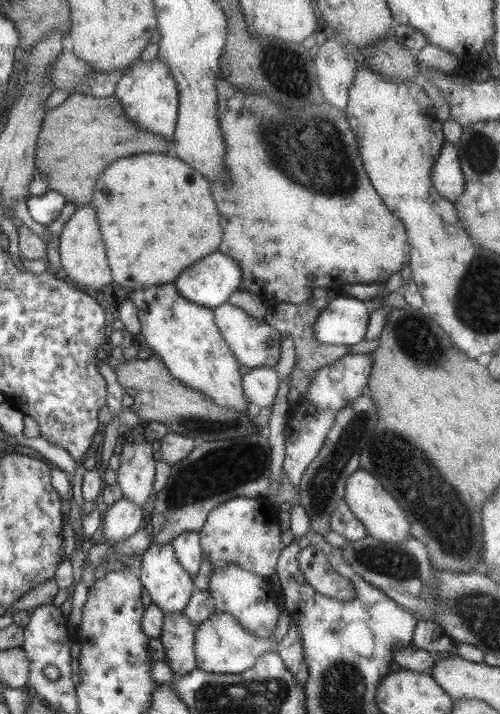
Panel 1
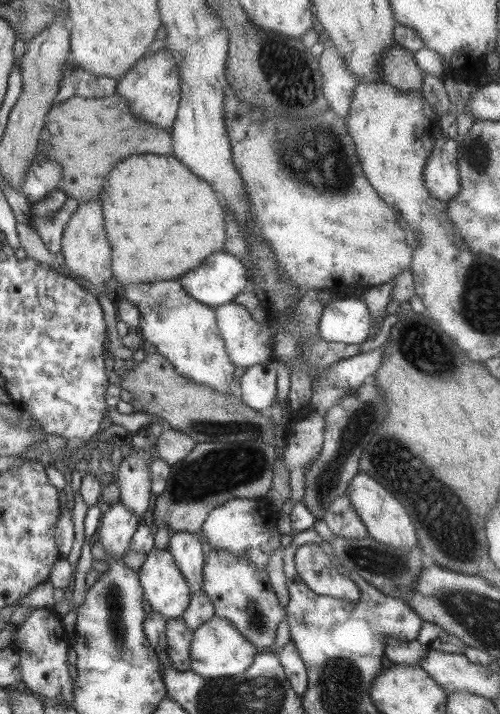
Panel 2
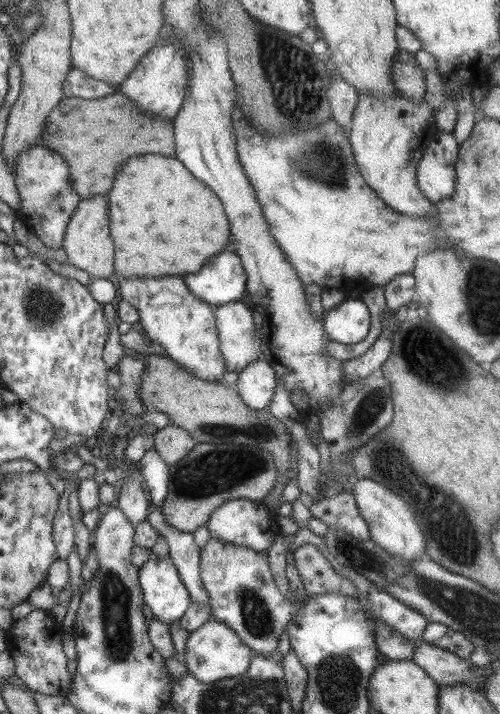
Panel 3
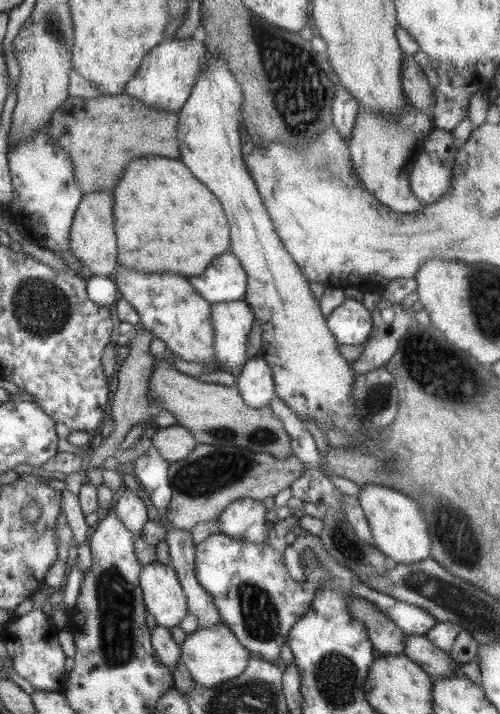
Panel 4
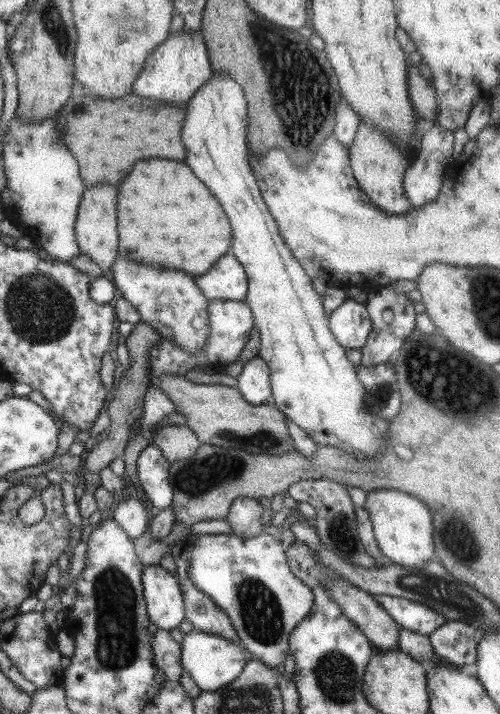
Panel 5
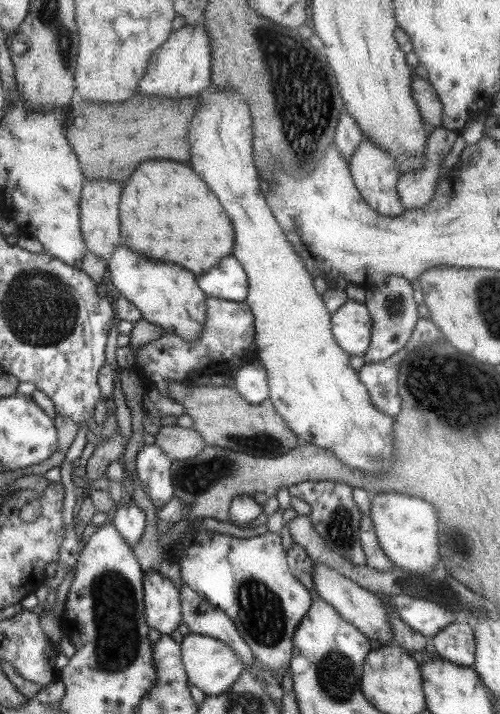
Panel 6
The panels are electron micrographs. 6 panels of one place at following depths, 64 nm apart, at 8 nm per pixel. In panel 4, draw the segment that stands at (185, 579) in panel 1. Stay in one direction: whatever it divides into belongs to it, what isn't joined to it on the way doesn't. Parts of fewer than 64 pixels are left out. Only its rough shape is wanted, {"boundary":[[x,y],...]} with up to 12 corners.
{"boundary":[[153,560],[138,578],[156,625],[178,626],[187,602],[171,563]]}

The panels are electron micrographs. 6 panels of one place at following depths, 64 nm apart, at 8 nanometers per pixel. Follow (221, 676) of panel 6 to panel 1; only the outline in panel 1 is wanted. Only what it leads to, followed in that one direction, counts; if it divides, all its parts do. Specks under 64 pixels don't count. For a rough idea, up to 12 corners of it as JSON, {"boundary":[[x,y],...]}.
{"boundary":[[233,616],[197,626],[196,668],[240,674],[275,647]]}

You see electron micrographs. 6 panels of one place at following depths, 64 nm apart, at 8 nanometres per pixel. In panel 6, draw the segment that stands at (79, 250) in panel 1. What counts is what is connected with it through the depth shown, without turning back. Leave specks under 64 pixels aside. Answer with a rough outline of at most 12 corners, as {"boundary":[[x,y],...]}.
{"boundary":[[82,184],[79,232],[86,252],[106,263],[122,244],[121,186]]}

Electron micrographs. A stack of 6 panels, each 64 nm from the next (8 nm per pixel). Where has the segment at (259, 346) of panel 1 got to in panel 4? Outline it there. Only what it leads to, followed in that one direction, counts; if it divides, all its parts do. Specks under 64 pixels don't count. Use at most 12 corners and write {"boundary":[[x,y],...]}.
{"boundary":[[243,301],[210,305],[214,359],[242,367],[255,321]]}

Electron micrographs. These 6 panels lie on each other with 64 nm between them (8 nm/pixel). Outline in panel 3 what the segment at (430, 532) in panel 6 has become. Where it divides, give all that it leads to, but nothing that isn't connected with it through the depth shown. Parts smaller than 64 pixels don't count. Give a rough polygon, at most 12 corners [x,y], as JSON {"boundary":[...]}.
{"boundary":[[369,480],[348,490],[370,541],[407,561],[425,539],[407,503]]}

